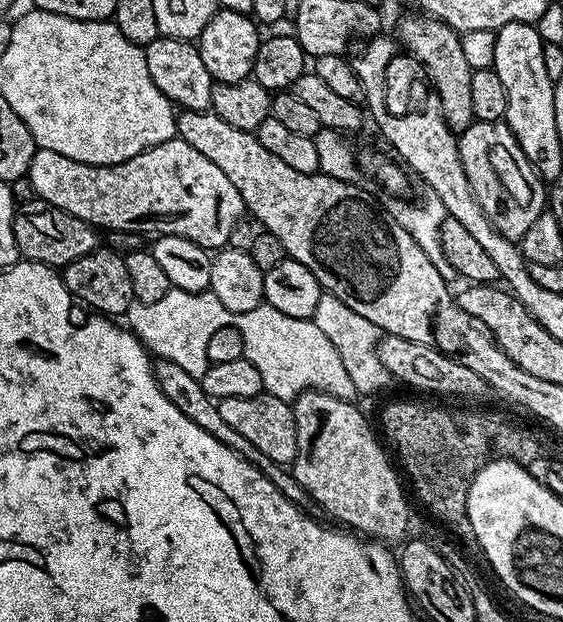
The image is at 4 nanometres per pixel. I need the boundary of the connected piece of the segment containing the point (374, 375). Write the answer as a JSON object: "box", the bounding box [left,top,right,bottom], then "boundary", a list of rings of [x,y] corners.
{"box":[311,292,391,394],"boundary":[[[322,292],[319,307],[315,307],[311,320],[317,324],[319,331],[323,331],[323,335],[331,339],[331,344],[339,353],[339,358],[343,359],[343,364],[351,375],[358,394],[377,393],[380,389],[391,385],[389,372],[383,365],[383,359],[379,359],[377,350],[381,346],[383,334],[379,327],[375,327],[375,323],[371,323],[371,319],[363,319],[363,315],[351,311],[351,307],[335,299],[335,295]]]}

